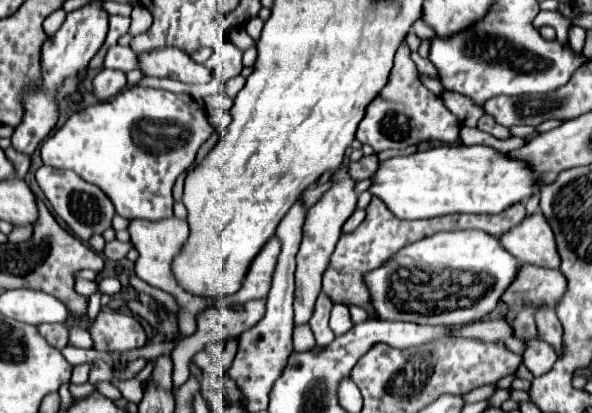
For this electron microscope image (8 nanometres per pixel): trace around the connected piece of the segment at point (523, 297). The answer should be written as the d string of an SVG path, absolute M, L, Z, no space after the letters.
M524 265L518 273L518 279L506 289L502 301L506 303L506 321L512 323L514 315L522 307L538 311L538 307L556 309L558 299L566 291L566 277L560 269L544 269L534 265Z

